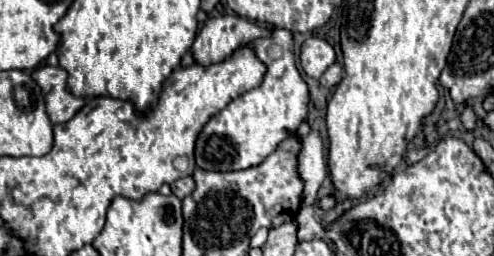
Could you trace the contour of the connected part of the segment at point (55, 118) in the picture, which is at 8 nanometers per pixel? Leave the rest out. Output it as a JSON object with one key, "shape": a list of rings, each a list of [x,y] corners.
{"shape":[[[41,65],[33,71],[33,79],[41,87],[51,123],[67,123],[83,107],[83,99],[67,91],[67,73],[61,67]]]}

